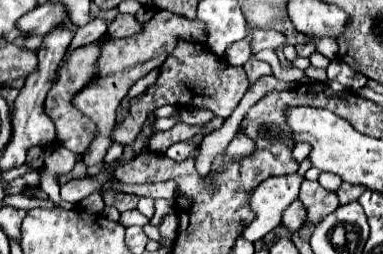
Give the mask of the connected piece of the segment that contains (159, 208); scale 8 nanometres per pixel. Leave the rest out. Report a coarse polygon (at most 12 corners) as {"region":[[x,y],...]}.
{"region":[[167,199],[155,201],[155,215],[151,225],[159,225],[165,213],[175,211]]}

